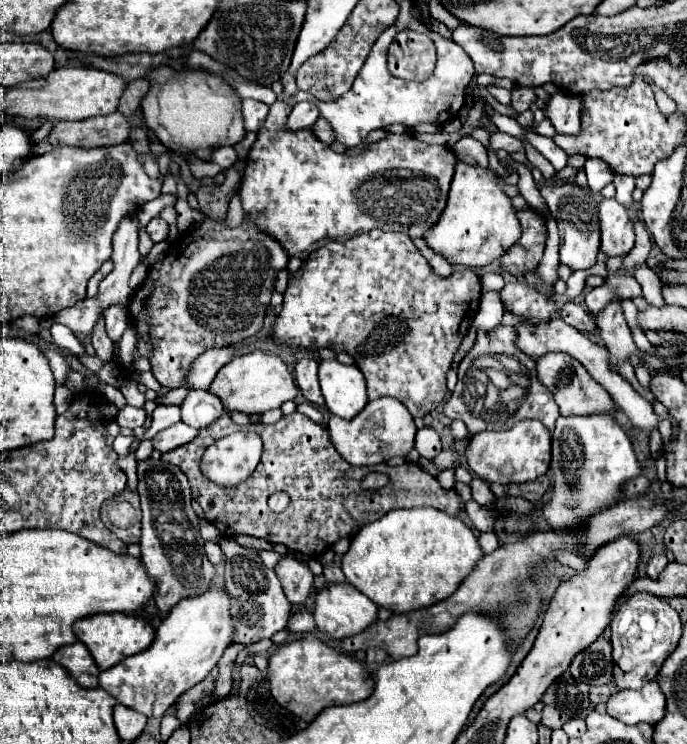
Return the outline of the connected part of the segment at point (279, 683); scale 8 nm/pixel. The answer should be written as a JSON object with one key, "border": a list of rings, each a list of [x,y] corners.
{"border":[[[314,634],[278,646],[268,660],[268,684],[274,700],[306,722],[312,722],[328,706],[362,702],[374,692],[374,678],[360,662],[340,654]]]}

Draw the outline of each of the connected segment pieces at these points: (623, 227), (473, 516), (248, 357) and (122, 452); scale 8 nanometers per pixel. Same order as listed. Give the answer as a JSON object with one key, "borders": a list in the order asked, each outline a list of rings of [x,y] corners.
{"borders":[[[[602,198],[598,204],[600,228],[602,228],[602,246],[600,250],[606,256],[624,256],[634,248],[634,228],[628,218],[628,212],[616,198]]],[[[468,500],[468,502],[466,502],[466,514],[468,514],[468,518],[472,520],[472,524],[476,526],[476,530],[480,530],[480,532],[492,532],[494,518],[492,518],[492,514],[488,512],[486,506],[480,506],[478,502]]],[[[250,352],[244,356],[234,356],[214,378],[210,392],[218,396],[228,412],[246,412],[246,414],[260,414],[270,408],[280,408],[284,402],[294,400],[298,394],[296,382],[288,372],[286,364],[272,354],[266,352]]],[[[119,434],[115,438],[112,447],[119,456],[125,456],[126,454],[129,453],[131,444],[133,443],[134,440],[135,440],[134,436],[124,436],[122,434]]]]}

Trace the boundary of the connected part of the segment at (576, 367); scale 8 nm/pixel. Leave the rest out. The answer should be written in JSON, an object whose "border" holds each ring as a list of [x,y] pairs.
{"border":[[[554,352],[544,354],[536,360],[536,376],[538,380],[554,394],[556,404],[560,406],[562,416],[588,416],[588,414],[610,414],[614,416],[614,402],[610,394],[586,372],[586,368],[572,356]]]}

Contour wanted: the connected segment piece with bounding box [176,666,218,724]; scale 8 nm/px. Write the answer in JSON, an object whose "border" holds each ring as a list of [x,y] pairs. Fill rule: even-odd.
{"border":[[[218,666],[210,672],[210,676],[206,676],[200,684],[196,684],[194,688],[190,688],[188,692],[184,692],[178,702],[176,702],[176,718],[182,724],[188,724],[188,720],[192,718],[192,714],[198,710],[198,702],[202,702],[202,698],[206,698],[208,694],[214,692],[214,680],[218,676]]]}

